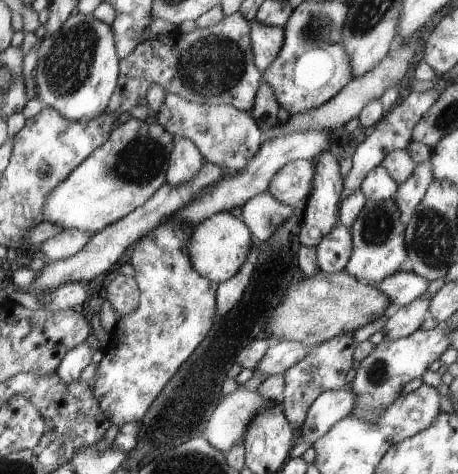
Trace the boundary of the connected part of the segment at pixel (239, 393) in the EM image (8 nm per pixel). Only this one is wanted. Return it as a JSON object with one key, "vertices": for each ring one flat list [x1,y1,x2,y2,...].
{"vertices":[[240,384,234,392,222,396,200,436,212,448,225,453,234,444,243,442,246,436,246,424,256,414,256,410,276,404,274,400,264,399,257,390,247,390,244,384]]}

